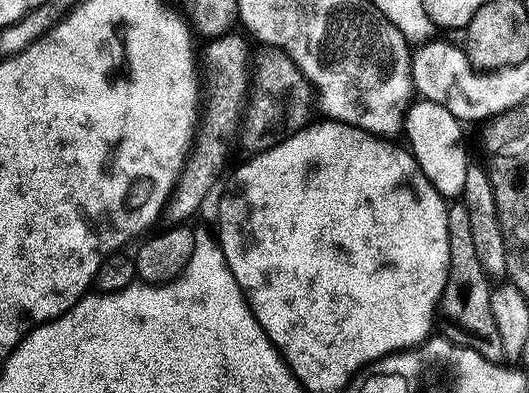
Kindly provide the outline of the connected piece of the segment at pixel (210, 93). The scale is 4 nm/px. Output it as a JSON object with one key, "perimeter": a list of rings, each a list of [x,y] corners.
{"perimeter":[[[232,30],[226,36],[217,36],[206,41],[205,105],[201,112],[201,125],[193,142],[193,151],[165,209],[166,219],[171,219],[171,222],[187,222],[206,202],[207,195],[214,190],[215,183],[227,164],[231,139],[238,128],[240,131],[241,121],[249,104],[249,52],[247,56],[248,37],[238,36],[237,33],[238,31]]]}

